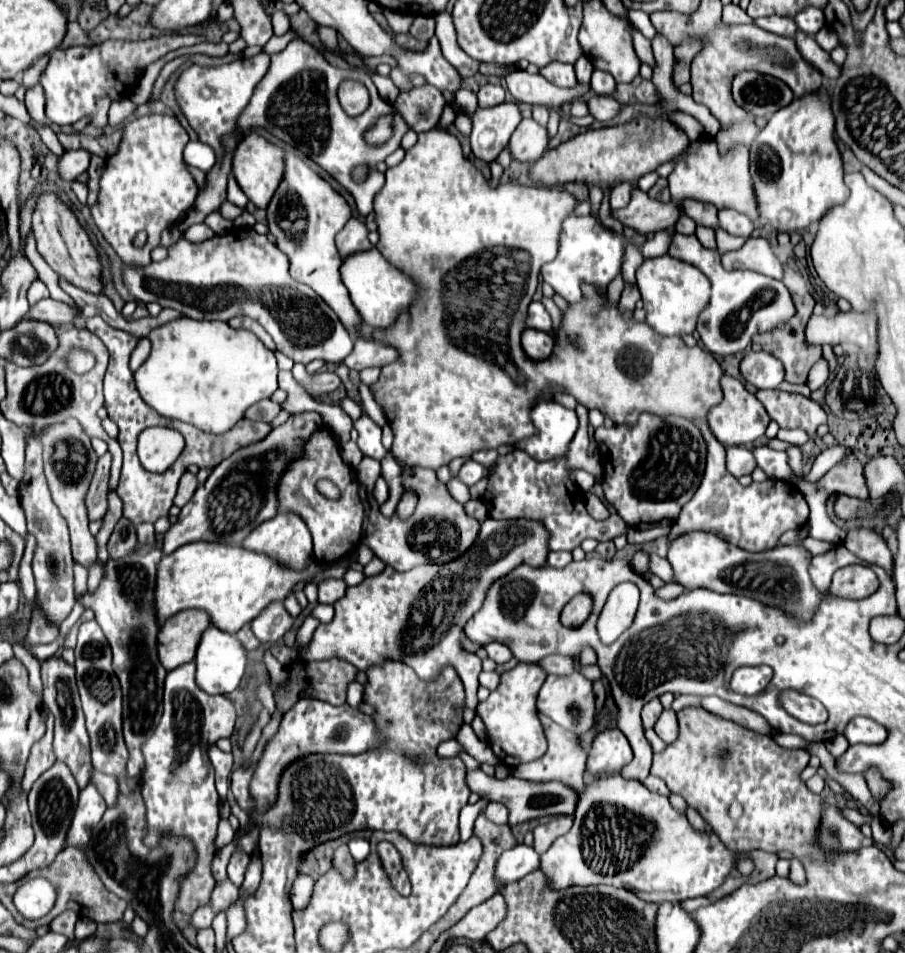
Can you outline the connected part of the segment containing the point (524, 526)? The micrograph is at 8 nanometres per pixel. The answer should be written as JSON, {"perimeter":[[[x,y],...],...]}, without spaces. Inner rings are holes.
{"perimeter":[[[485,519],[481,523],[481,533],[475,541],[475,545],[461,555],[459,559],[445,563],[445,565],[419,565],[411,571],[395,571],[393,567],[385,567],[379,575],[367,577],[363,583],[349,587],[347,595],[339,599],[335,607],[335,617],[329,625],[319,625],[305,647],[297,647],[297,653],[305,661],[321,661],[329,657],[341,657],[349,663],[353,663],[357,669],[365,671],[369,665],[379,665],[385,659],[397,659],[407,663],[415,669],[415,673],[429,681],[433,679],[447,663],[455,667],[459,673],[465,693],[467,693],[467,705],[469,709],[477,707],[477,687],[479,687],[479,673],[481,673],[481,659],[477,655],[469,655],[461,649],[459,637],[463,633],[465,623],[469,617],[483,605],[485,591],[489,585],[513,571],[521,563],[529,563],[533,567],[547,565],[549,555],[549,533],[545,533],[545,527],[535,519]]]}

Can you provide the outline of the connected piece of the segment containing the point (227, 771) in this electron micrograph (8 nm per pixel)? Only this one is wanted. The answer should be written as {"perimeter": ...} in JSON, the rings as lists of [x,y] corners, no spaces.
{"perimeter":[[[217,745],[209,747],[209,759],[215,767],[215,783],[217,783],[217,791],[219,797],[227,797],[229,791],[229,783],[231,783],[231,769],[233,769],[233,755],[231,753],[223,753]]]}

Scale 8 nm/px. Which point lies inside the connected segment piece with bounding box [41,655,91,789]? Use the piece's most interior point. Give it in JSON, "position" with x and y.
{"position":[60,696]}

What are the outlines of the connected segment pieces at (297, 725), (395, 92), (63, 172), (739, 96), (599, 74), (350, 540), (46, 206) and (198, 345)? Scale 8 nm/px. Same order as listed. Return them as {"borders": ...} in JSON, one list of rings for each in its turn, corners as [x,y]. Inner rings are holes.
{"borders":[[[[303,699],[293,705],[291,711],[285,713],[277,733],[265,743],[263,755],[257,761],[253,779],[251,779],[251,797],[255,801],[253,813],[261,813],[261,809],[269,809],[273,801],[277,801],[277,781],[281,779],[281,773],[285,771],[285,765],[291,765],[293,761],[311,755],[311,753],[349,753],[357,755],[363,753],[375,745],[379,745],[381,739],[377,739],[377,727],[373,719],[359,709],[351,705],[331,705],[317,699]]],[[[375,74],[371,76],[371,79],[375,86],[377,87],[377,90],[381,97],[383,97],[385,100],[394,103],[396,98],[398,97],[400,91],[399,89],[394,85],[394,83],[391,81],[381,81],[381,76],[379,74]]],[[[71,149],[65,151],[65,155],[59,159],[59,175],[65,181],[73,181],[77,179],[81,173],[87,171],[91,161],[91,153],[85,149]]],[[[741,71],[733,79],[733,99],[747,113],[773,115],[793,101],[787,83],[757,71]]],[[[593,71],[593,77],[591,77],[591,89],[597,93],[597,95],[611,95],[615,93],[615,81],[609,73],[605,71]]],[[[319,429],[309,441],[305,441],[305,457],[301,457],[301,461],[293,461],[293,465],[289,465],[289,469],[285,471],[285,477],[281,477],[281,481],[277,483],[277,499],[279,513],[297,513],[305,521],[305,525],[309,525],[309,533],[313,537],[313,555],[317,563],[335,563],[347,557],[355,545],[359,545],[365,513],[359,499],[359,483],[355,471],[343,463],[339,445],[329,429]],[[319,479],[333,481],[341,491],[341,499],[327,499],[325,495],[321,495],[315,487]]],[[[41,193],[37,197],[37,207],[33,211],[31,231],[37,241],[37,251],[41,253],[41,257],[49,263],[49,267],[57,275],[65,277],[69,283],[73,283],[75,287],[79,287],[87,293],[93,293],[93,295],[103,293],[99,253],[93,247],[93,243],[89,241],[89,235],[81,227],[81,223],[77,221],[75,213],[55,193]]],[[[179,317],[151,329],[147,337],[151,341],[151,353],[133,377],[143,401],[163,417],[191,423],[207,433],[225,433],[243,419],[247,407],[269,399],[277,391],[275,355],[247,329],[233,329],[225,321],[193,321],[189,317]]]]}

